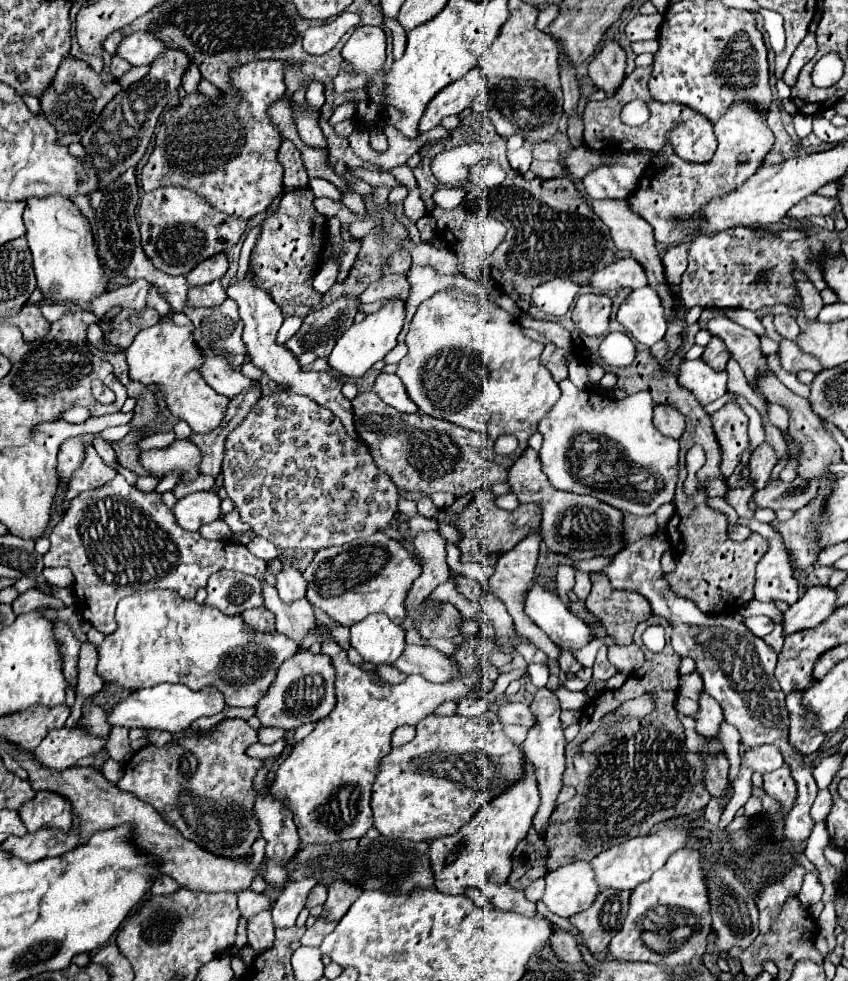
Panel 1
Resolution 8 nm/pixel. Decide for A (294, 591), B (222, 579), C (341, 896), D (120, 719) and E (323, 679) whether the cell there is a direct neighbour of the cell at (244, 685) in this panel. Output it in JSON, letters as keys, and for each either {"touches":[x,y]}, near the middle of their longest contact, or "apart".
{"A":"apart","B":{"touches":[221,611]},"C":"apart","D":{"touches":[187,687]},"E":{"touches":[275,677]}}

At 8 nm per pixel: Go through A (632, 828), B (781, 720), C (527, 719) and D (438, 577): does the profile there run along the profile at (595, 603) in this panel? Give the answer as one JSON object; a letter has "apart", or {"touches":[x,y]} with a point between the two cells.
{"A":{"touches":[638,625]},"B":{"touches":[628,590]},"C":"apart","D":"apart"}

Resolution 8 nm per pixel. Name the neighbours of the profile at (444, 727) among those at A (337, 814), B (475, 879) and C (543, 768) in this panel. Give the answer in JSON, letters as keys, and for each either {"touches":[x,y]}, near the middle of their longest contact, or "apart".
{"A":{"touches":[372,787]},"B":{"touches":[482,807]},"C":{"touches":[523,754]}}

